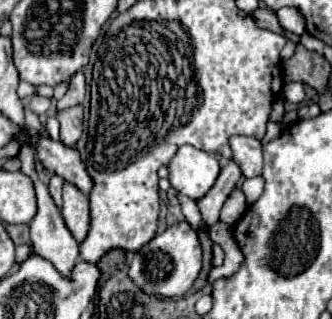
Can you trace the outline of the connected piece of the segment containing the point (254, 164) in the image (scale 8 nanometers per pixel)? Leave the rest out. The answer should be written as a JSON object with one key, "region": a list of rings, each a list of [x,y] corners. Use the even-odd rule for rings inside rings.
{"region":[[[245,135],[231,137],[233,161],[239,163],[243,177],[257,177],[263,171],[263,151],[261,141]]]}

